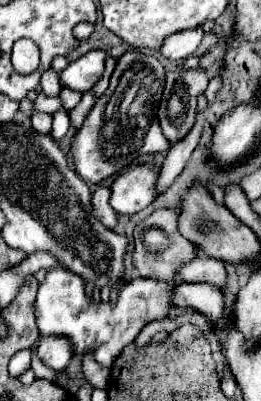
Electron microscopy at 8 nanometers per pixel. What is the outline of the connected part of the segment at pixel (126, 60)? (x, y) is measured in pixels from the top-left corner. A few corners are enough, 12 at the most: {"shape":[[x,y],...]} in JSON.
{"shape":[[131,50],[73,138],[97,184],[131,154],[169,148],[157,120],[165,68]]}

